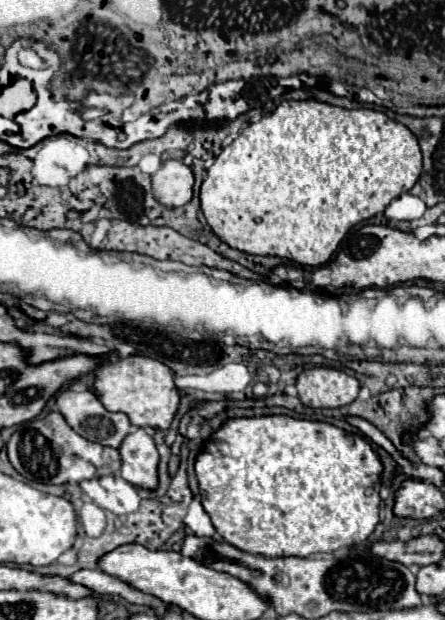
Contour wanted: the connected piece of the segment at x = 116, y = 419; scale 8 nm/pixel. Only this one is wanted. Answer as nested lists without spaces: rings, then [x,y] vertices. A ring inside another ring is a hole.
[[[66,389],[56,397],[56,407],[66,423],[88,441],[118,449],[130,433],[128,417],[106,411],[92,391]]]

